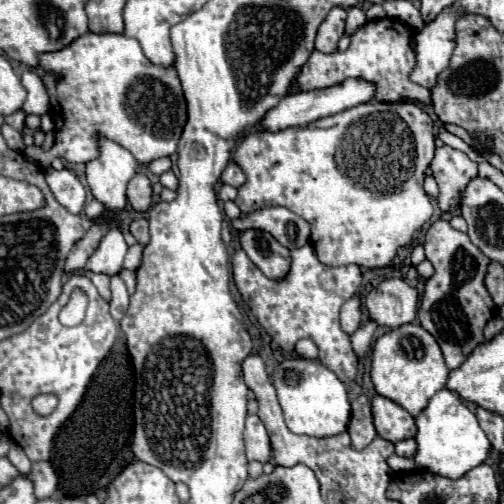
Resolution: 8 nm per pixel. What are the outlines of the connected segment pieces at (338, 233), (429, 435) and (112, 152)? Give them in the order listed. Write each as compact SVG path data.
M368 102L368 104L358 104L350 110L344 110L340 114L328 116L326 120L320 120L316 124L308 124L308 126L294 126L294 128L286 128L280 132L270 132L270 130L262 130L262 132L254 132L248 134L236 148L234 152L234 162L240 164L240 168L244 168L246 172L246 184L238 188L238 198L236 198L236 206L244 212L256 212L258 208L268 208L268 206L284 206L288 210L292 210L294 214L302 216L304 220L310 222L312 226L312 246L316 250L316 256L322 264L326 266L344 266L344 264L358 264L360 268L382 268L388 266L392 262L392 258L396 256L396 250L402 246L408 246L412 242L414 232L418 232L432 216L432 204L422 188L424 182L424 172L432 162L434 156L434 134L432 134L432 118L428 116L428 112L418 104L418 102Z
M448 388L438 390L428 402L428 406L416 416L416 428L418 428L414 436L418 442L418 450L414 456L416 466L452 480L484 464L484 460L492 450L490 440L480 428L474 412L464 404L464 400L456 392Z
M100 140L100 156L86 164L86 180L108 212L120 212L126 206L126 184L136 170L138 162L130 150L112 140Z

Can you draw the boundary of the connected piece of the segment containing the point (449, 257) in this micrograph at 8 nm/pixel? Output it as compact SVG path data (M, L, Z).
M438 220L428 228L424 248L426 258L434 264L436 272L426 282L418 320L422 328L428 330L440 344L448 368L456 370L476 346L484 344L484 326L496 316L498 310L484 284L488 264L492 260L484 256L482 250L474 246L464 232L452 228L448 220Z

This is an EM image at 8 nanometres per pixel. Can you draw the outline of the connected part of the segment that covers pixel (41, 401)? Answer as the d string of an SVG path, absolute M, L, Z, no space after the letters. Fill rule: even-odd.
M36 396L36 400L32 400L32 406L36 408L36 412L46 416L48 412L52 412L52 408L56 408L56 396Z

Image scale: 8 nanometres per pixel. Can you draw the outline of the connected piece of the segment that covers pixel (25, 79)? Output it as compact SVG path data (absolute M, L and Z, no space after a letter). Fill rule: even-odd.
M26 70L22 74L22 84L28 90L28 98L26 98L22 110L26 114L38 114L38 116L46 114L50 104L48 104L48 92L46 92L44 82L40 80L40 76L34 74L34 72L30 72L30 70Z

